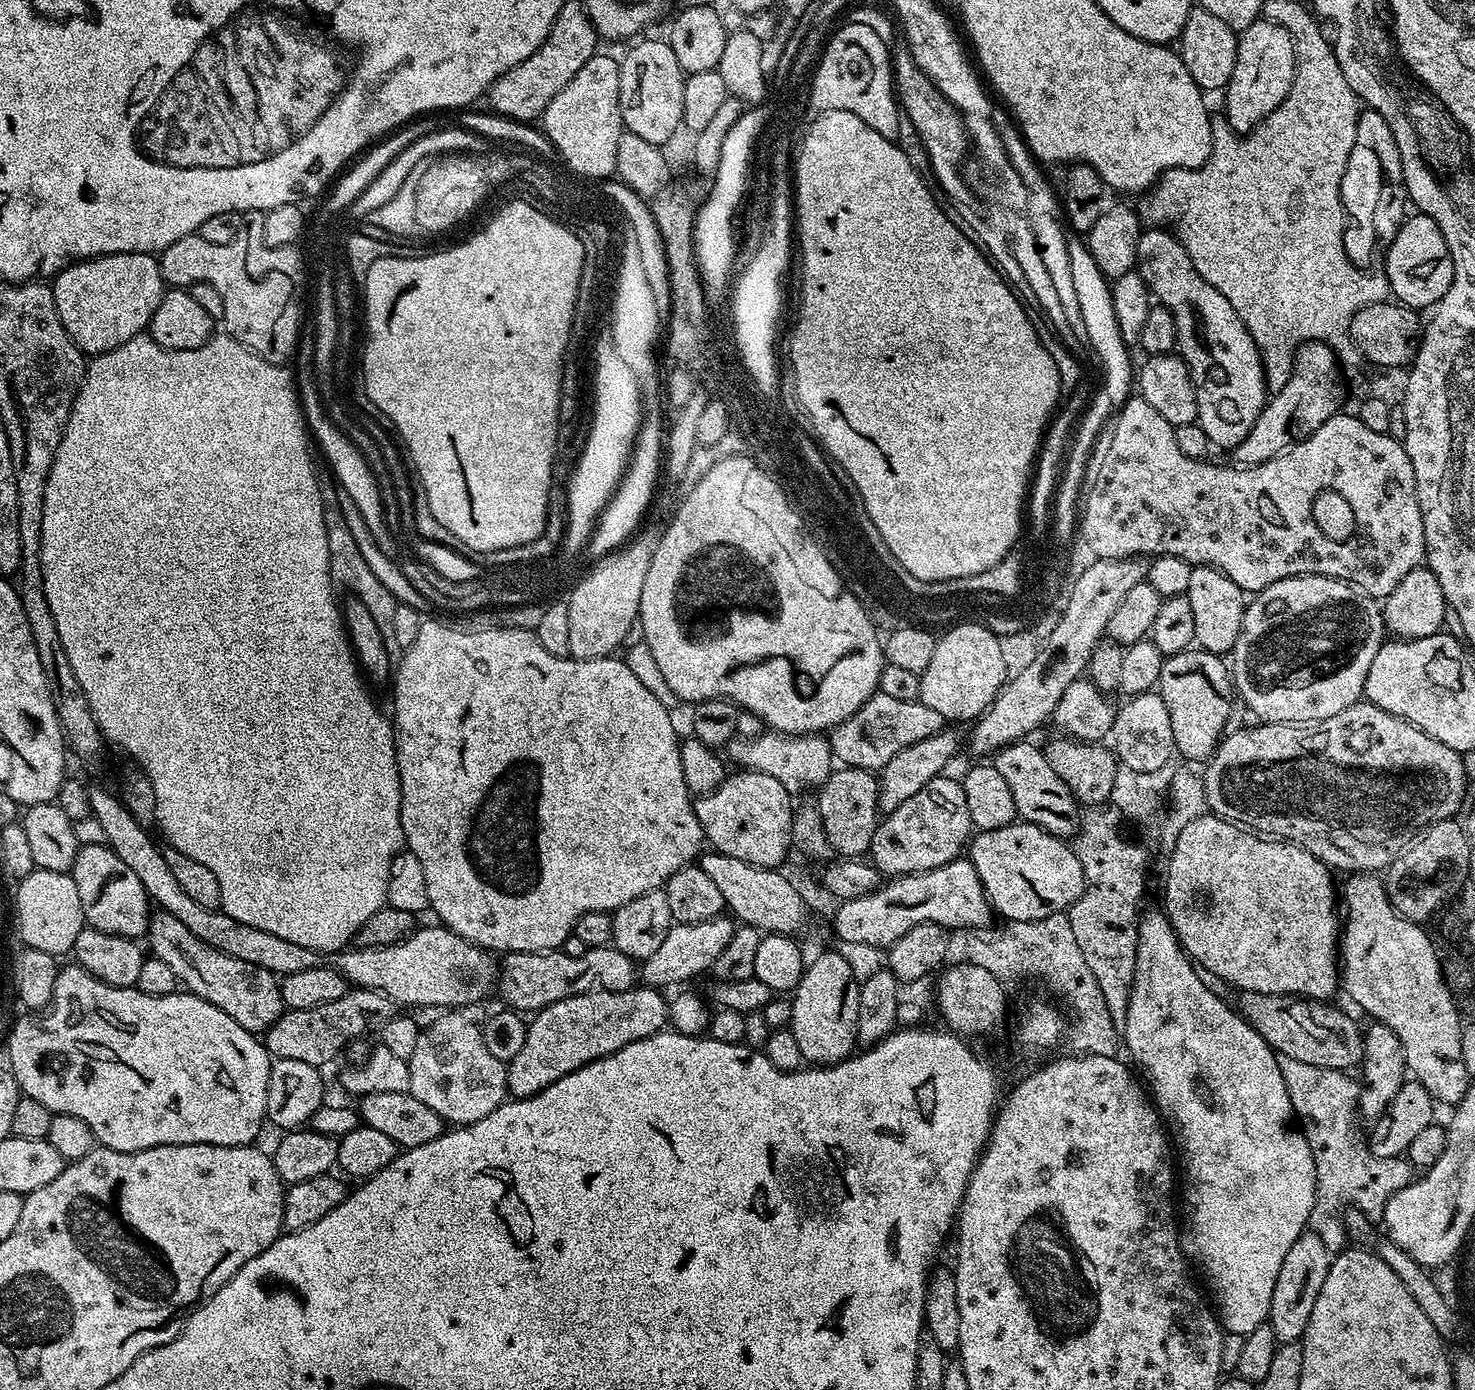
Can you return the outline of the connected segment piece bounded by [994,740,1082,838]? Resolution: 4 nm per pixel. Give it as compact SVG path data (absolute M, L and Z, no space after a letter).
M1023 740L1000 749L995 753L994 767L1002 778L1006 778L1006 786L1010 786L1010 794L1014 797L1017 817L1023 823L1033 824L1061 838L1075 837L1080 826L1081 805L1070 787L1051 769L1043 749L1032 742Z

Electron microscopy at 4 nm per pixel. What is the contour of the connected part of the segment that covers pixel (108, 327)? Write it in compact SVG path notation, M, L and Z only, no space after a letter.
M123 252L75 261L56 273L50 287L62 326L89 357L101 356L141 335L166 291L159 259L147 252Z

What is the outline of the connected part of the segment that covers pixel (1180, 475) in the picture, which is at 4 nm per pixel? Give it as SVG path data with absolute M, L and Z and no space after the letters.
M1138 394L1129 396L1120 411L1114 417L1111 425L1112 441L1100 460L1100 469L1096 477L1091 477L1086 488L1086 495L1082 500L1082 511L1078 521L1078 532L1088 543L1088 548L1093 557L1102 560L1130 560L1133 558L1155 558L1157 556L1173 556L1182 558L1187 564L1199 566L1205 564L1230 578L1246 594L1261 592L1266 586L1274 582L1282 582L1282 578L1294 578L1295 576L1329 576L1335 580L1345 580L1373 598L1388 596L1410 574L1410 570L1421 567L1424 559L1424 531L1422 530L1422 510L1418 506L1418 494L1416 493L1416 479L1414 478L1414 466L1406 454L1403 443L1394 439L1386 432L1375 432L1367 426L1362 426L1359 415L1347 416L1344 410L1337 411L1335 416L1326 418L1314 434L1310 434L1305 440L1287 448L1285 452L1279 452L1274 458L1270 458L1261 464L1247 466L1233 466L1228 464L1208 464L1207 459L1195 460L1182 450L1175 440L1175 427L1146 398Z

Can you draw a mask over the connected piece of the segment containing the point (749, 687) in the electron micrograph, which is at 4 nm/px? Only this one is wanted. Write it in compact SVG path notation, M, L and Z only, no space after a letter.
M737 454L725 459L728 464L718 462L710 466L710 470L702 474L702 482L687 489L688 497L673 514L664 536L662 532L656 541L654 558L650 562L650 570L646 570L646 583L642 585L638 628L644 631L643 643L650 646L650 654L654 654L654 662L658 662L658 670L662 670L662 678L666 678L666 686L670 686L677 701L689 700L689 705L695 706L704 700L728 700L745 712L758 714L758 718L762 718L764 725L771 731L786 736L827 733L846 722L846 718L850 718L870 697L876 695L880 687L880 675L886 661L881 637L876 637L877 625L859 601L852 602L852 598L844 598L840 602L831 602L801 583L788 556L784 556L784 548L780 548L780 544L768 536L768 528L760 528L760 524L756 524L756 516L748 512L748 506L744 508L748 500L740 504L740 495L746 492L740 480L744 480L744 472L748 472L748 462L752 458L748 454Z

